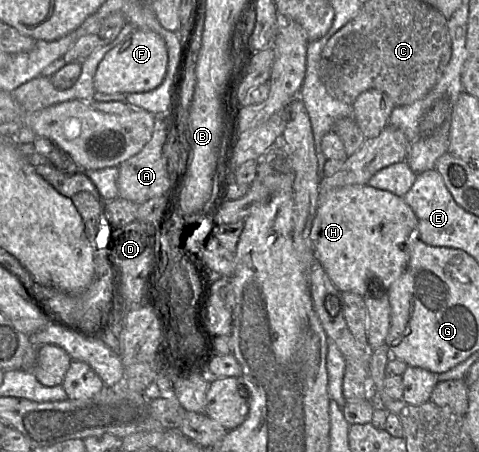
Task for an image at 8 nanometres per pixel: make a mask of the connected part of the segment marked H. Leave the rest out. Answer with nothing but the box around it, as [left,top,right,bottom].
[310,183,418,297]

